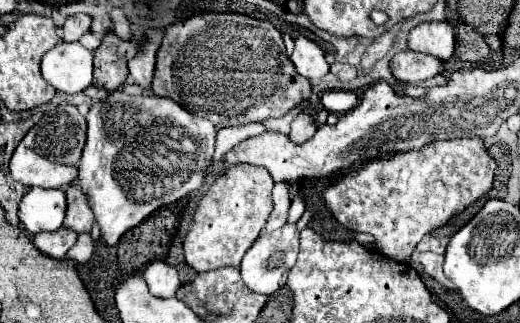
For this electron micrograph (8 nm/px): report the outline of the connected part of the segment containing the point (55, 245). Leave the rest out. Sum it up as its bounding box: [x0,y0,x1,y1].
[33,229,77,259]

